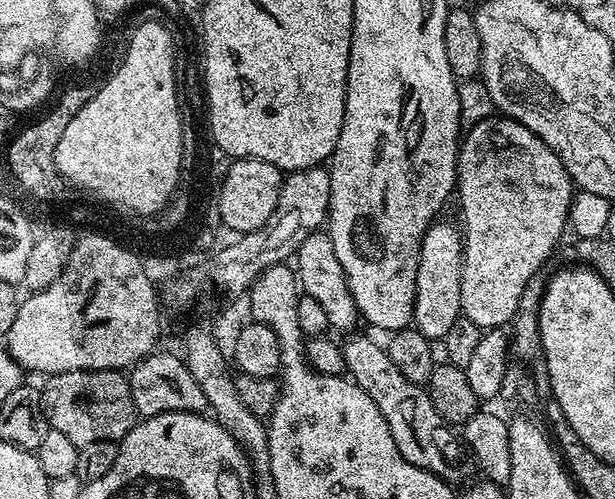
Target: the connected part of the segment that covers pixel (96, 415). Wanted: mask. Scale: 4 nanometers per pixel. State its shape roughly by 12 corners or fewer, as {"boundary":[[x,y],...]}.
{"boundary":[[64,371],[40,388],[77,447],[139,422],[121,371]]}

